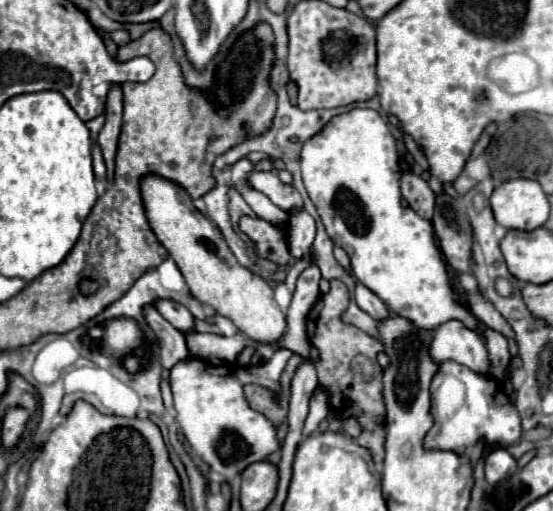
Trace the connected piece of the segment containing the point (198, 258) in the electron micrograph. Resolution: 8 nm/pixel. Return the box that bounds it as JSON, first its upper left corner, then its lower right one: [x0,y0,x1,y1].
[140,173,286,341]

